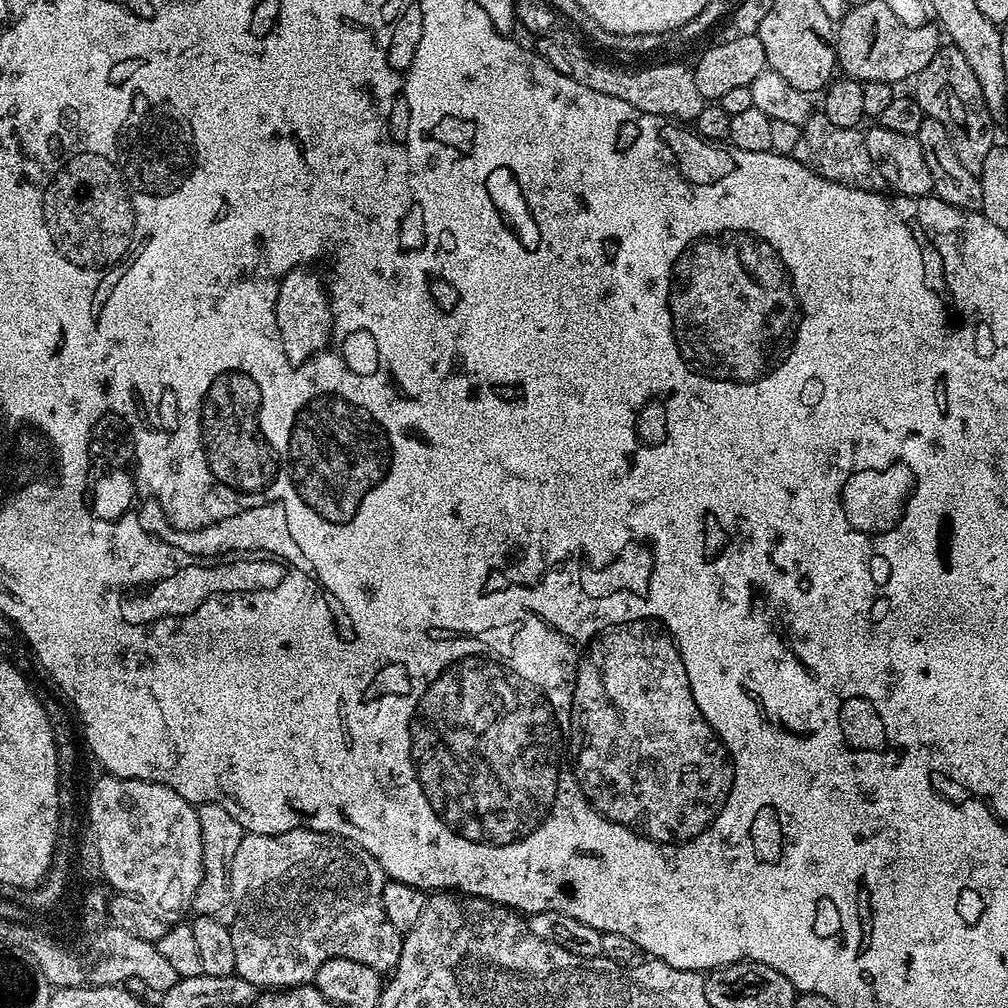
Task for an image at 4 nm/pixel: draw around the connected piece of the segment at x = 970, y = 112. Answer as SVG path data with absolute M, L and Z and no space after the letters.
M941 46L934 58L930 58L930 62L926 62L924 69L914 77L915 84L914 95L918 106L924 108L925 116L946 126L952 139L954 154L958 154L962 166L978 174L982 170L982 162L986 162L986 154L990 154L994 146L994 121L984 104L982 86L978 86L978 78L974 78L974 70L970 70L962 50Z

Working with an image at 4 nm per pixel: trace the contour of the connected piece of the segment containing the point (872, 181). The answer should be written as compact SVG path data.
M813 114L802 125L798 146L794 146L792 156L799 164L804 164L812 172L839 184L851 184L854 188L865 188L868 192L884 192L886 185L878 166L866 150L864 132L860 128L834 126L830 118L822 114Z

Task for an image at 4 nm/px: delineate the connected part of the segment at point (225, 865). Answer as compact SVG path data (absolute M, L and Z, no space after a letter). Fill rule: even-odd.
M202 804L196 809L198 822L202 826L202 862L204 877L192 899L191 911L196 916L214 918L229 926L236 922L236 903L230 886L230 866L234 862L234 853L246 835L245 830L221 804Z

